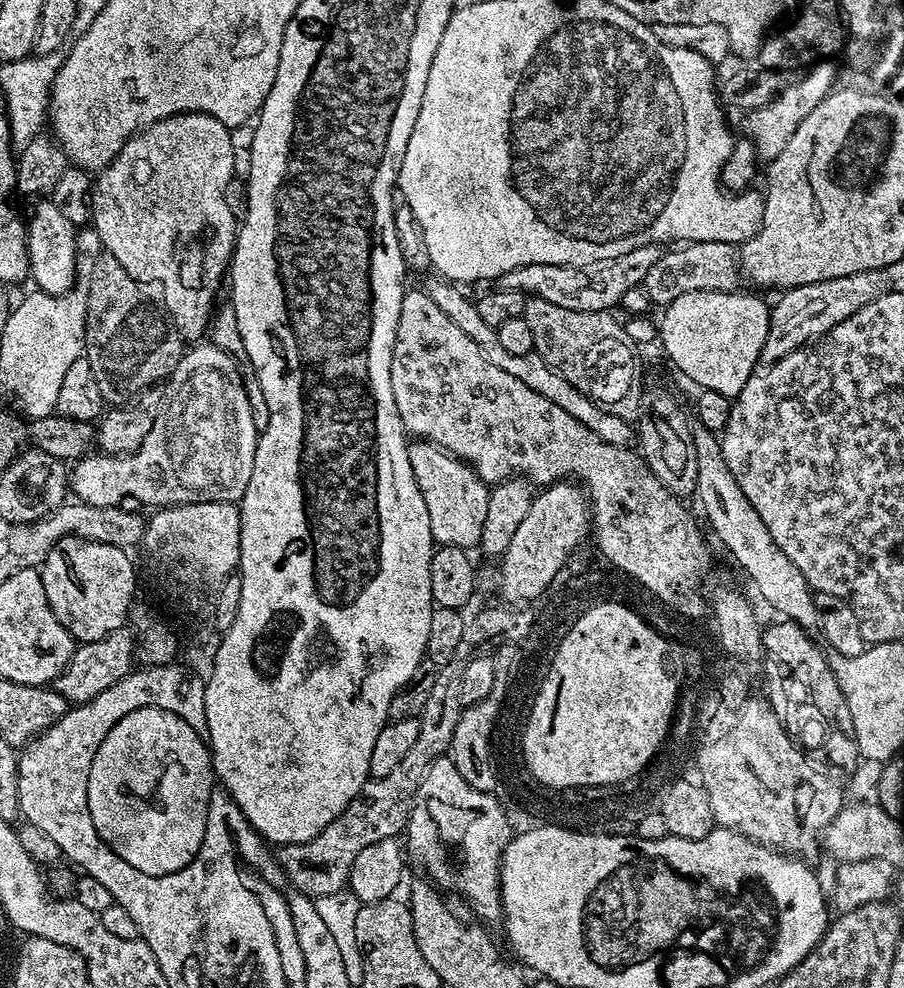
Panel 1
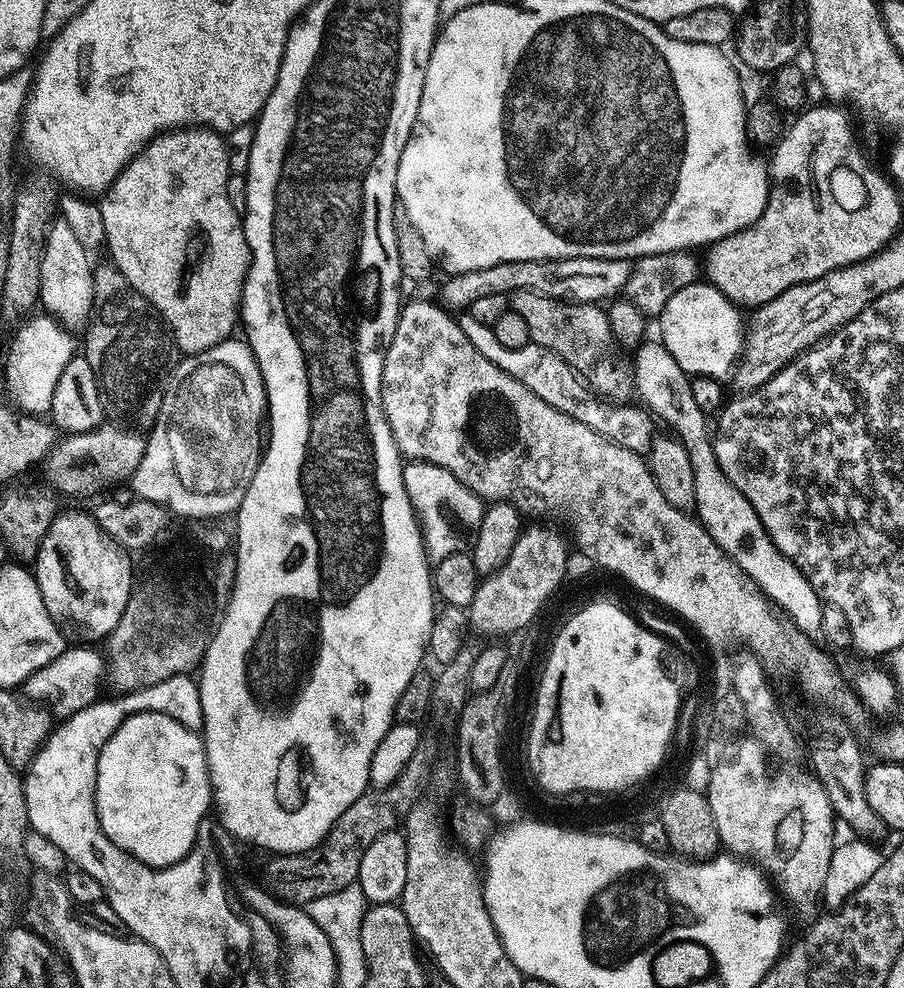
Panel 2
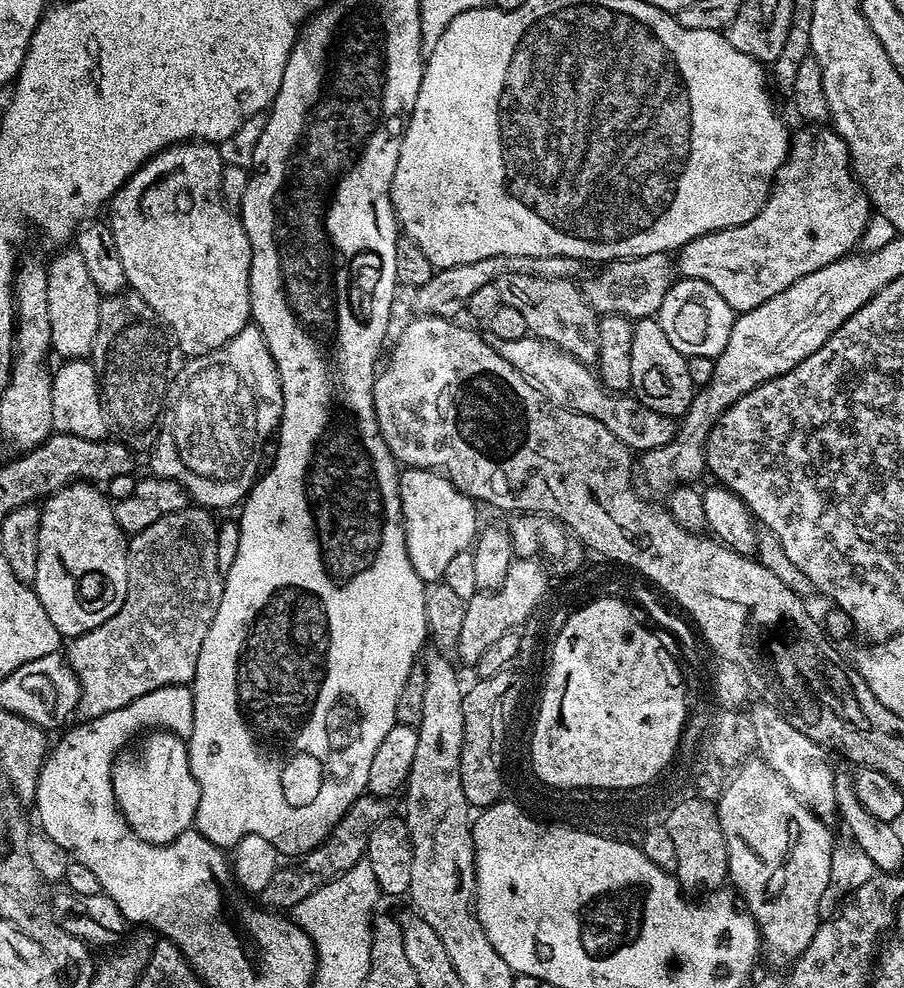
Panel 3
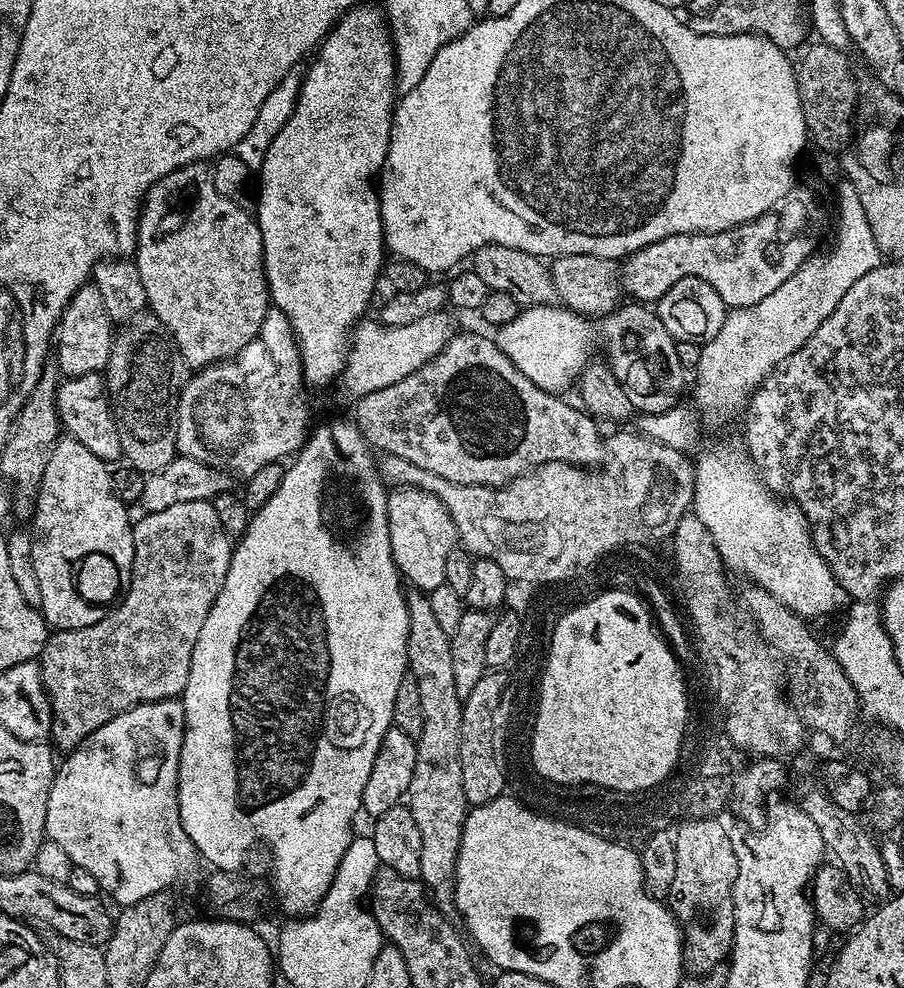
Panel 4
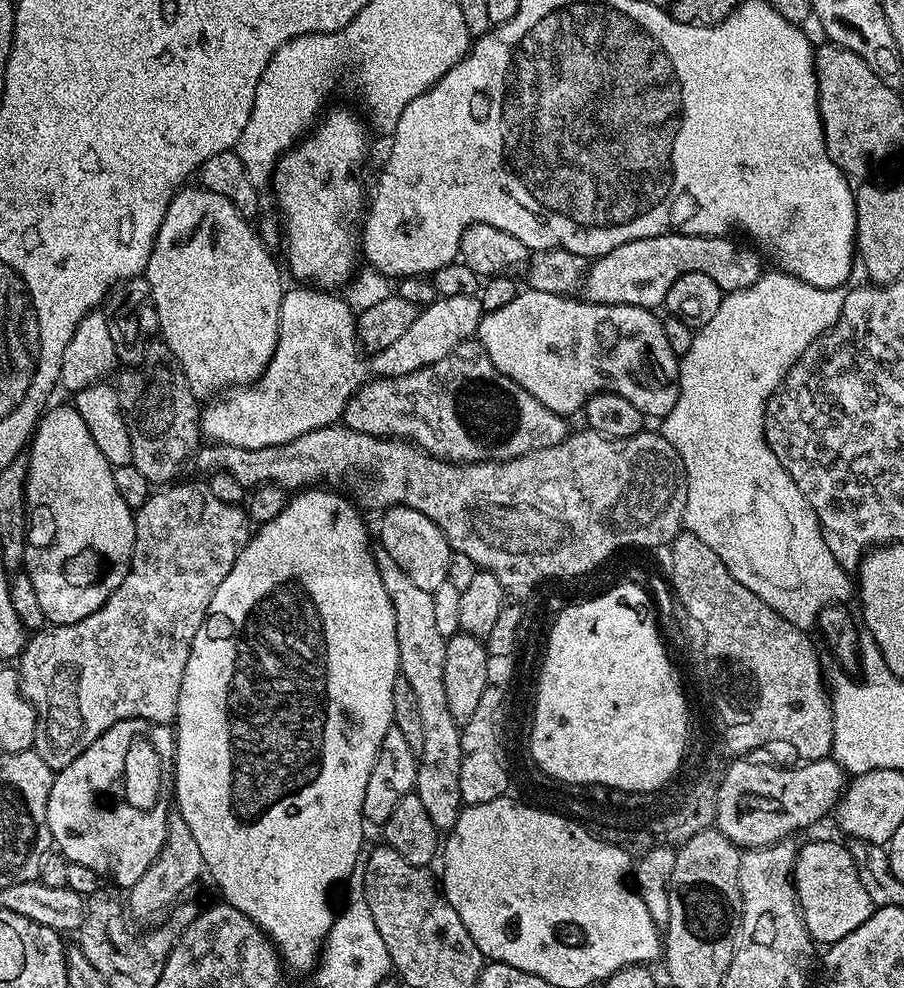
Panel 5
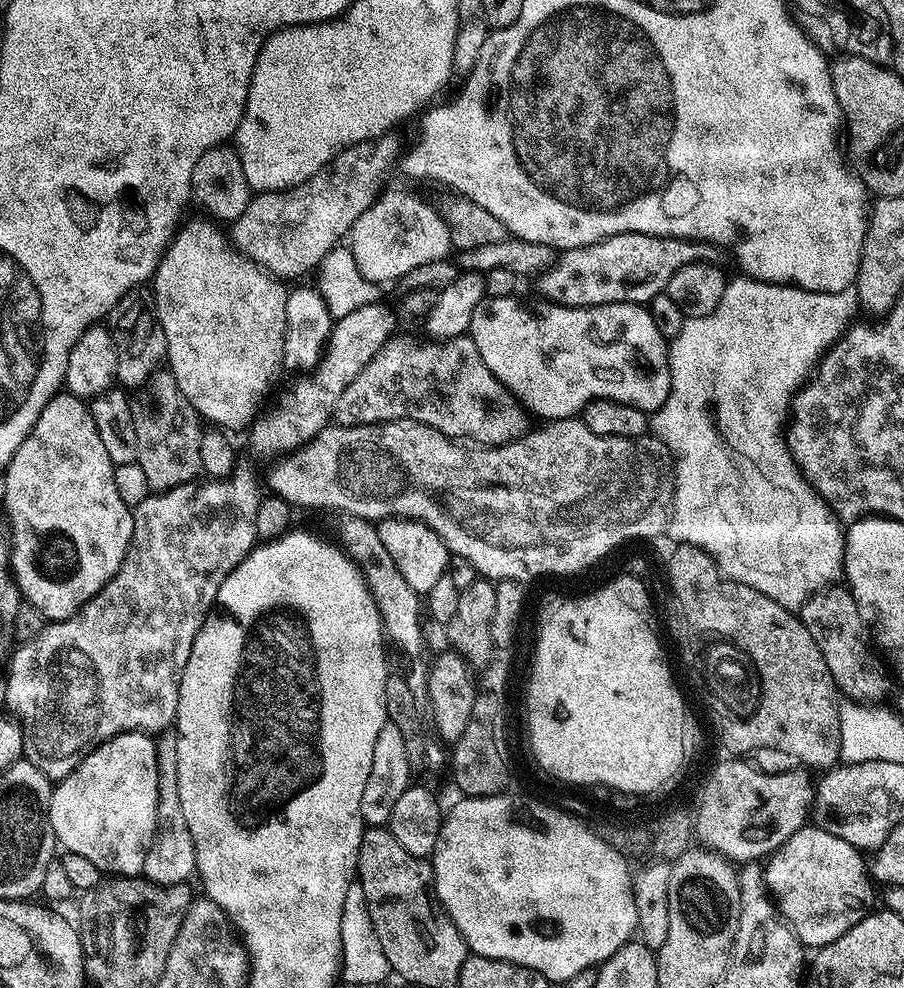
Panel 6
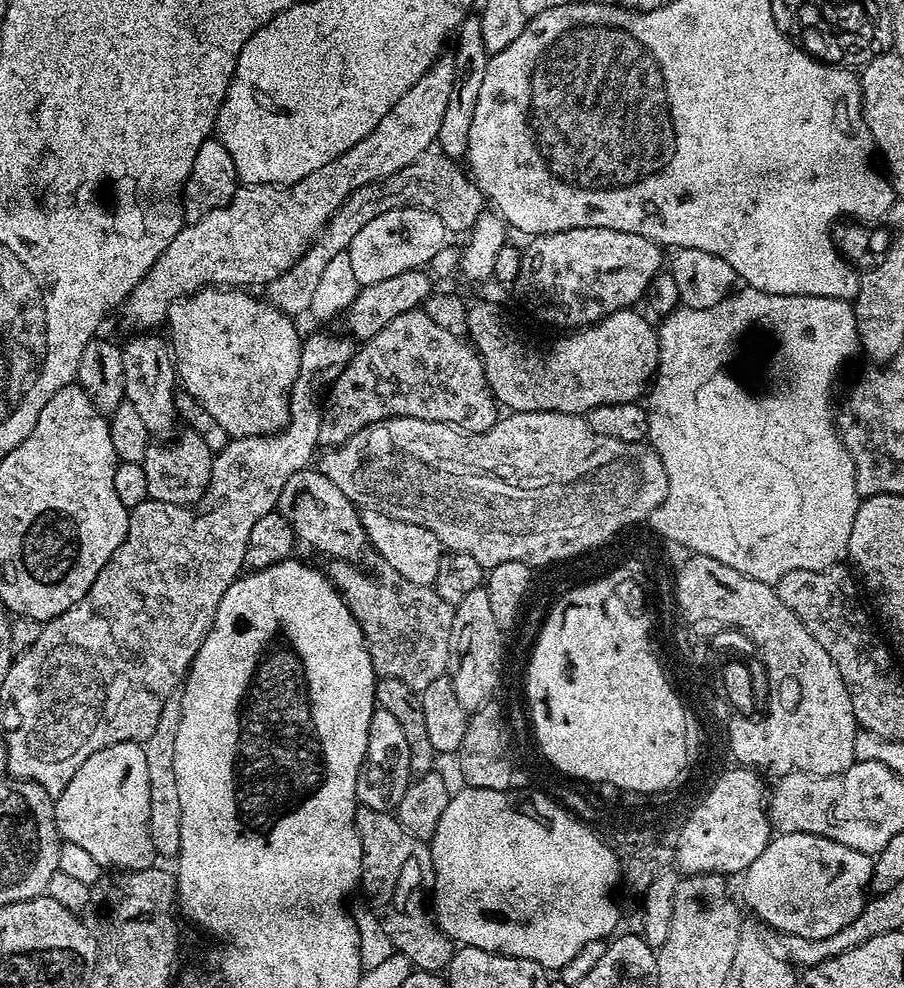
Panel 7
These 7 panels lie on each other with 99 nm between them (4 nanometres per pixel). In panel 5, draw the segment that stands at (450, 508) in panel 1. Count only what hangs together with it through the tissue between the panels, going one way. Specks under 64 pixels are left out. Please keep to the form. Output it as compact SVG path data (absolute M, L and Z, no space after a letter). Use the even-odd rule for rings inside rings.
M389 508L381 516L384 517L380 520L379 547L384 548L386 554L394 558L394 562L398 562L406 578L410 578L410 582L414 582L418 590L430 593L438 590L438 586L442 586L442 582L448 580L446 566L450 563L450 554L453 552L444 537L444 531L434 526L434 522L426 518L426 514L418 514L418 510L413 508Z

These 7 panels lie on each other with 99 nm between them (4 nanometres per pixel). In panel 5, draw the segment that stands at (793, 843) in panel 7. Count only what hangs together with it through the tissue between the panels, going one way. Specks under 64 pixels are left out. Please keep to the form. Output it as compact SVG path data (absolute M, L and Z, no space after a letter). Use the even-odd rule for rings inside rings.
M832 840L801 843L796 853L796 867L792 870L792 883L800 906L800 917L809 937L817 945L827 946L846 938L850 930L858 930L858 926L873 914L870 894L866 894L866 886L862 886L862 878L858 878L854 858L843 843L835 844Z

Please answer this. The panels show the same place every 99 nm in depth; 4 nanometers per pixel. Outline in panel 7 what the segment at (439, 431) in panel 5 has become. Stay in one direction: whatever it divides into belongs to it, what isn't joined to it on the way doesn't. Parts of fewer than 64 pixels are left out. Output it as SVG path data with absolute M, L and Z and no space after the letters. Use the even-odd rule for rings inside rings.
M422 310L398 314L390 326L353 351L350 363L327 389L320 443L345 444L358 430L392 416L446 422L468 432L490 430L498 419L498 405L486 382L480 355L467 339L442 330Z

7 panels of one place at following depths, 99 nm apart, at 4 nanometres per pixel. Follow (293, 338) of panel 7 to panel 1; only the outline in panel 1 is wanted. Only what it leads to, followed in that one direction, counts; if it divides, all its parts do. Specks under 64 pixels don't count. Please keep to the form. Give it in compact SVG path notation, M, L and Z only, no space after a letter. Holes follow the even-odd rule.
M183 112L165 120L159 120L150 125L149 128L144 128L135 136L131 136L122 146L119 154L99 173L99 176L95 181L90 197L90 224L91 227L95 228L98 238L101 239L103 251L109 252L114 258L118 258L118 262L122 262L122 270L126 270L126 274L130 274L130 278L134 278L141 286L157 284L160 287L160 292L164 295L163 311L170 317L170 323L175 328L176 333L180 335L181 340L185 342L203 341L209 331L213 311L218 304L216 291L219 290L223 280L225 283L226 273L232 263L232 252L236 249L236 237L238 235L238 222L234 218L234 214L230 214L230 209L226 207L226 182L230 182L236 176L234 146L230 146L230 130L225 124L218 122L218 118L205 112Z

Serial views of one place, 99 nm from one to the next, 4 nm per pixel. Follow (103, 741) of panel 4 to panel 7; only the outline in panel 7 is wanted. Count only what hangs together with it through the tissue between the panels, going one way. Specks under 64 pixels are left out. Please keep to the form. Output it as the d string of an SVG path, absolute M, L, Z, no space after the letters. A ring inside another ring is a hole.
M118 742L114 746L106 746L106 750L98 750L98 754L90 754L90 758L86 758L86 762L82 762L82 766L78 766L78 774L74 774L74 778L70 778L66 790L62 790L62 794L55 797L54 807L56 810L56 829L60 832L61 837L69 844L84 847L94 857L94 862L98 862L105 869L133 872L153 867L157 855L154 850L154 842L150 838L150 781L146 775L146 754L139 743Z

